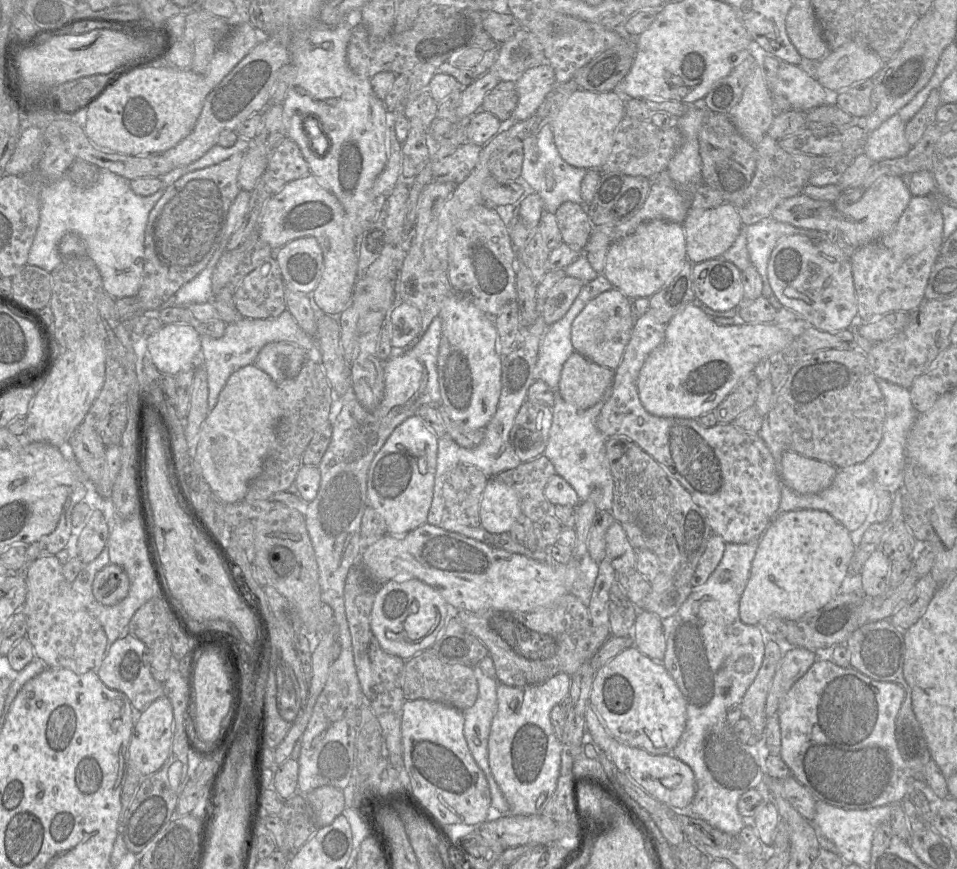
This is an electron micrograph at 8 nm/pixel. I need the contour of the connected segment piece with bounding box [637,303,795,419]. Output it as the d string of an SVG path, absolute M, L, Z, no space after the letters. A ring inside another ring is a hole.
M693 303L688 304L665 326L663 342L645 360L637 381L639 399L647 412L659 417L698 419L712 412L764 358L781 355L793 336L774 323L717 325Z

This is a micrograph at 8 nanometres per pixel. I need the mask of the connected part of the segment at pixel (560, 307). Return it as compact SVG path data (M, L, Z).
M565 276L550 289L544 300L537 302L537 311L547 326L560 320L567 313L583 285L584 282L580 279Z

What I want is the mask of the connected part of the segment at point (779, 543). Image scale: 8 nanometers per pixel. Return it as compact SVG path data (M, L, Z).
M793 510L775 516L759 539L750 576L740 598L740 620L747 625L763 624L770 617L793 621L821 609L840 592L855 549L849 531L826 511Z

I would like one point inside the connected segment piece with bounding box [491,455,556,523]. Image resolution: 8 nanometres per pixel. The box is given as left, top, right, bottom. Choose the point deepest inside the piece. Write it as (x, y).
(529, 479)

